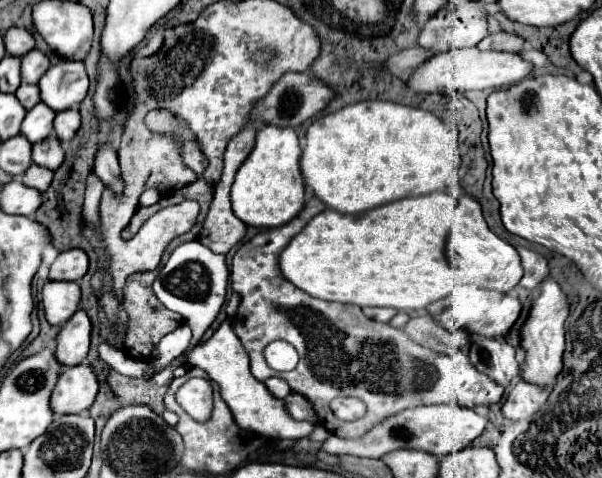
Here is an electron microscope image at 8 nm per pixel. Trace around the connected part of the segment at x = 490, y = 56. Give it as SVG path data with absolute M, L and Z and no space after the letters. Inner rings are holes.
M459 48L451 52L437 54L431 58L411 80L407 86L411 86L417 92L439 92L439 94L451 94L451 92L469 92L469 90L485 90L485 88L503 88L521 82L533 72L533 64L527 62L521 54L515 52L481 52L479 48Z

